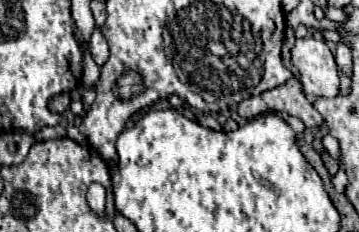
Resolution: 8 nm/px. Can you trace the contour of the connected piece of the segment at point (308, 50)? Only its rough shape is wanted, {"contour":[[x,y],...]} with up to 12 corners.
{"contour":[[296,39],[290,53],[306,95],[336,97],[326,41]]}

